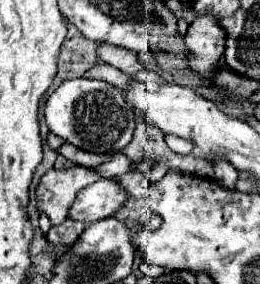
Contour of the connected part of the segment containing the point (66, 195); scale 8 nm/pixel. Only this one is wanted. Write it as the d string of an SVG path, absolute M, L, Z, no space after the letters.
M82 165L62 171L52 169L44 173L40 185L36 187L38 209L50 217L52 225L60 225L62 219L66 219L80 189L88 187L90 183L96 183L100 177L102 175L98 175L96 169Z

